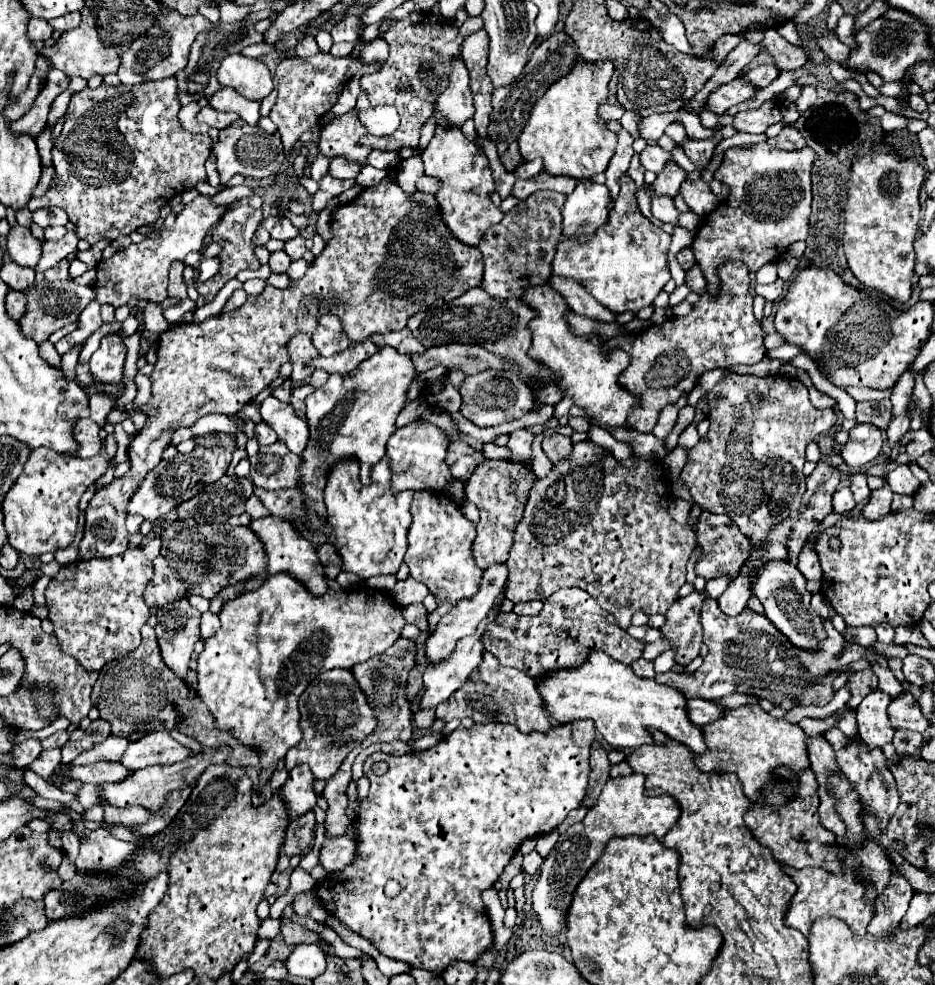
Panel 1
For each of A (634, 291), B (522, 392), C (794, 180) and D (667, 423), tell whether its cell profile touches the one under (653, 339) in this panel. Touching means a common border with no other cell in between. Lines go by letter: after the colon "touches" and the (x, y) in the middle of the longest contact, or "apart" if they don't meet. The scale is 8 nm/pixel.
A: apart
B: apart
C: touches (718, 276)
D: touches (660, 412)

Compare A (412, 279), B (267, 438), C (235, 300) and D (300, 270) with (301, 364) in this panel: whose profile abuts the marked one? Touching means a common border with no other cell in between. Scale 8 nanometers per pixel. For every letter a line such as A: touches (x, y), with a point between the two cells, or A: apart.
A: touches (289, 341)
B: apart
C: apart
D: apart

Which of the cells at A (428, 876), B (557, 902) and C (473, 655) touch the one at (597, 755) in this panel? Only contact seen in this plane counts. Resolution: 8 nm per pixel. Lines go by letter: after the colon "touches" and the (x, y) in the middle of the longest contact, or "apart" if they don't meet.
A: touches (589, 771)
B: touches (600, 792)
C: apart

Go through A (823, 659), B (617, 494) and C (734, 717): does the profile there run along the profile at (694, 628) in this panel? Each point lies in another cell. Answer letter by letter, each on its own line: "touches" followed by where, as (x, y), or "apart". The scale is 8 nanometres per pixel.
A: touches (701, 621)
B: touches (671, 605)
C: apart

